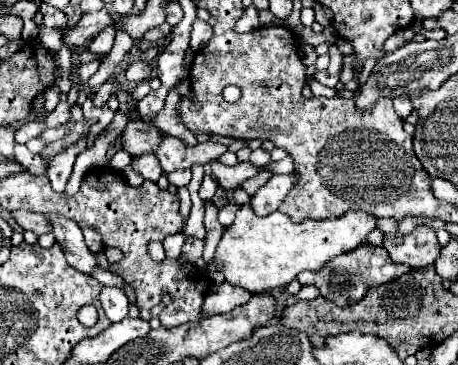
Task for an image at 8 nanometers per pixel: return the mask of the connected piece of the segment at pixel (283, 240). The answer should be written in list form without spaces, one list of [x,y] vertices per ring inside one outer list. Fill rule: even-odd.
[[[243,204],[237,210],[235,222],[225,230],[215,252],[217,268],[225,274],[225,280],[249,290],[251,294],[287,286],[303,270],[319,272],[331,258],[365,244],[367,234],[377,228],[377,218],[359,210],[351,210],[335,218],[303,222],[291,222],[291,218],[279,210],[265,218],[253,212],[255,210],[249,204]]]

